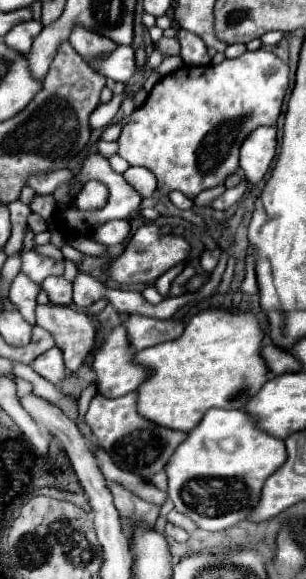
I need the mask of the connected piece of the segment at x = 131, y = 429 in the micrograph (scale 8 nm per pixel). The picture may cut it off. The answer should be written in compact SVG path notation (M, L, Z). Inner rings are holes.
M130 392L120 398L106 398L102 394L96 394L82 420L88 424L100 448L110 454L110 458L114 460L118 468L150 480L152 474L164 470L174 450L184 442L188 434L170 430L170 428L164 428L160 424L146 420L144 416L138 414L136 402L138 402L138 392Z

